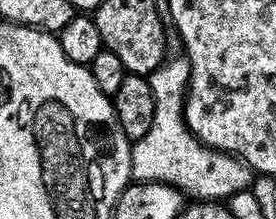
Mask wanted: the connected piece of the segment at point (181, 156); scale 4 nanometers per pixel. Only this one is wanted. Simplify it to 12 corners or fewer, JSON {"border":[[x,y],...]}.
{"border":[[174,20],[170,57],[148,74],[149,132],[132,144],[132,178],[223,201],[255,178],[186,127],[190,61]]}

